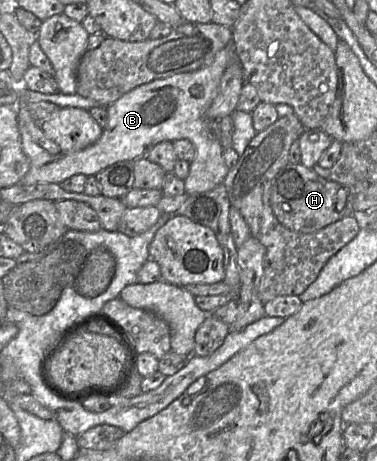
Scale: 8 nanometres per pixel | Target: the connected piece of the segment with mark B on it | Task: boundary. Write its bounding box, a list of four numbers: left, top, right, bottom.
[17,43,233,195]

